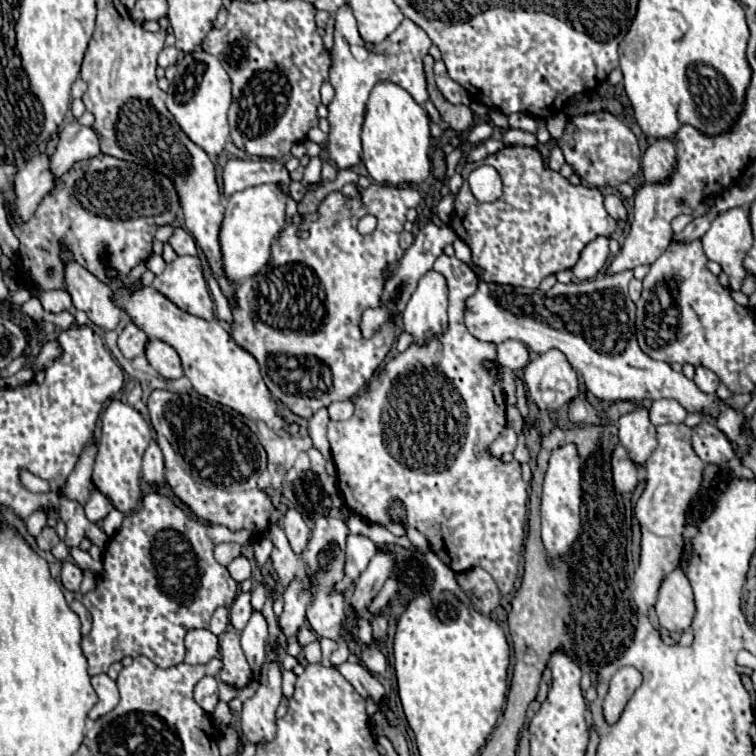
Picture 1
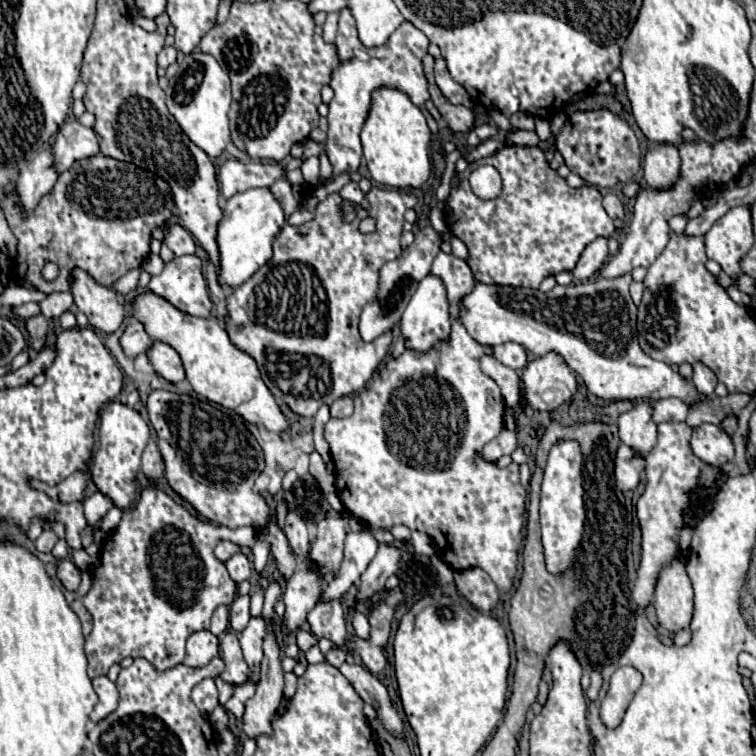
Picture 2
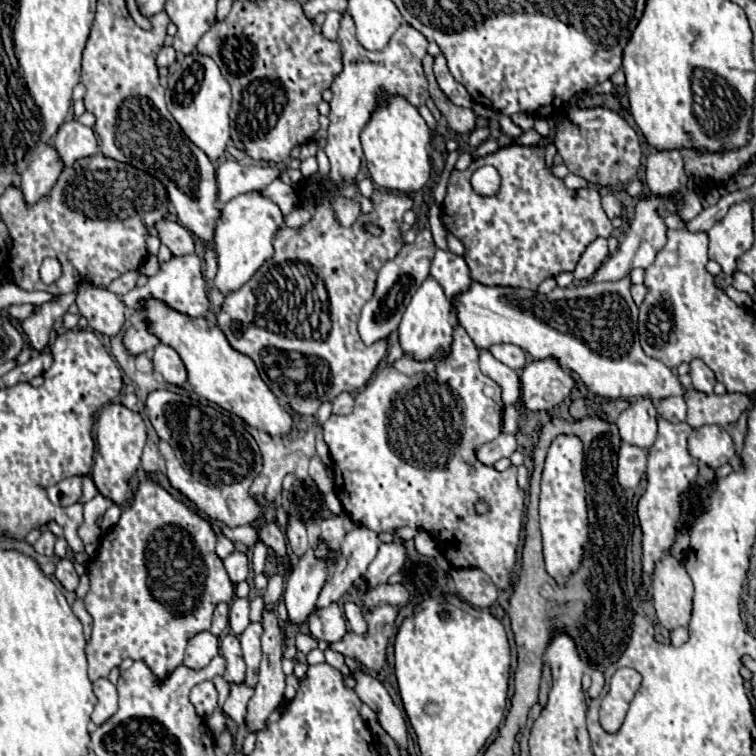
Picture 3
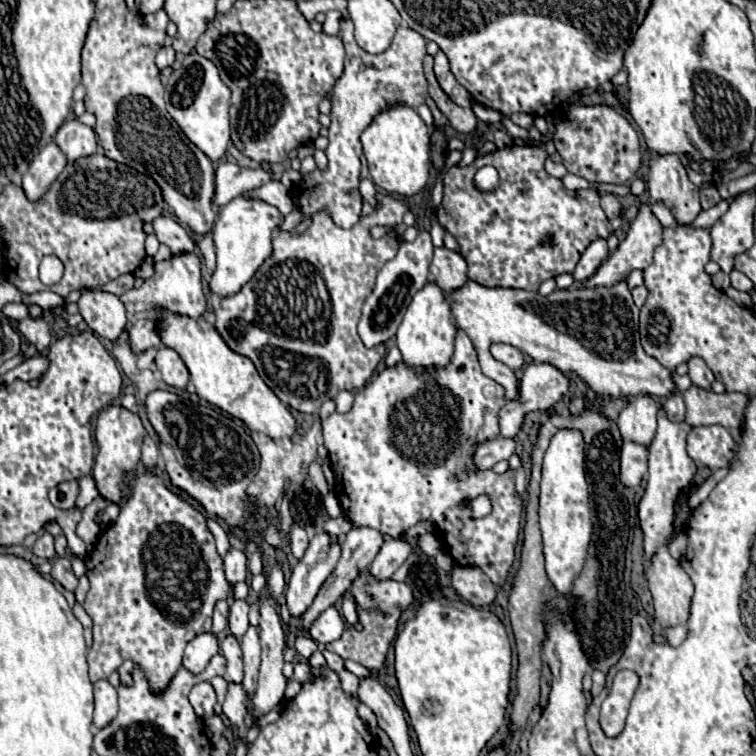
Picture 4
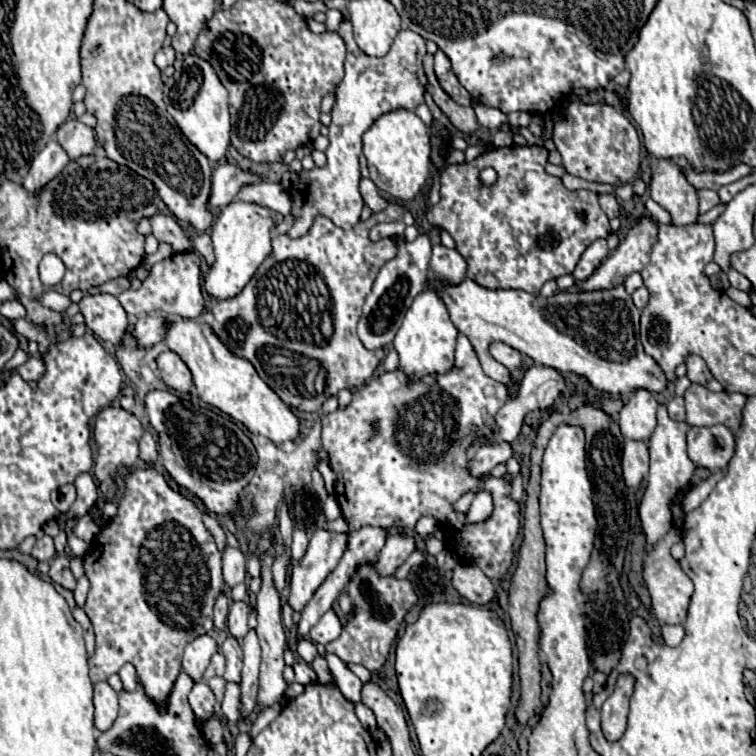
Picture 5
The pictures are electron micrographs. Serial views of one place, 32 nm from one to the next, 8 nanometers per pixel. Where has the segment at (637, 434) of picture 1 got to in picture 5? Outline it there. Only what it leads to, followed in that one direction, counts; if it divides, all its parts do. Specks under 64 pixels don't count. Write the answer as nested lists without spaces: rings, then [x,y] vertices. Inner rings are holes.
[[[638,388],[632,392],[620,410],[620,430],[630,440],[648,440],[656,428],[656,408],[658,400],[648,388]]]

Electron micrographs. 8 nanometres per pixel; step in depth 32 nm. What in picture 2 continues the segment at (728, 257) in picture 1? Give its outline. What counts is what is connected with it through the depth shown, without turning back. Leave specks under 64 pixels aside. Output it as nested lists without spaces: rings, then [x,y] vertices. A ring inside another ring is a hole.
[[[750,206],[730,208],[720,220],[716,220],[704,238],[708,258],[716,260],[730,278],[736,278],[742,272],[738,266],[740,258],[754,244]]]

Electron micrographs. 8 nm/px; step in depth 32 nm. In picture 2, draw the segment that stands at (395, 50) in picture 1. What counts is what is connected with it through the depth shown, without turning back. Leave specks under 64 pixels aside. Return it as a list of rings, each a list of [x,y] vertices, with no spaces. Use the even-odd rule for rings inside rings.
[[[344,8],[340,12],[338,36],[336,36],[340,68],[332,74],[332,82],[330,82],[334,90],[334,98],[330,102],[330,112],[328,112],[328,124],[330,124],[328,140],[324,144],[334,176],[344,172],[358,172],[362,160],[360,130],[364,126],[364,120],[368,118],[372,106],[372,92],[376,88],[380,86],[400,88],[400,92],[408,94],[416,106],[422,106],[430,98],[428,84],[422,72],[422,56],[426,54],[428,44],[430,44],[428,38],[418,28],[414,28],[410,22],[402,22],[402,26],[390,36],[390,40],[382,48],[368,50],[360,44],[356,36],[356,24],[350,10]],[[358,50],[362,50],[366,56],[358,56],[356,54]]]

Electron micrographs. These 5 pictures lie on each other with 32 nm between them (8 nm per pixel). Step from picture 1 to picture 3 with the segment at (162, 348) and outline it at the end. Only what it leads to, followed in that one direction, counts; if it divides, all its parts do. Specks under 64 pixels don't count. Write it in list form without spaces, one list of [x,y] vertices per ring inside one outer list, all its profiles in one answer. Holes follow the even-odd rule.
[[[158,344],[152,360],[154,360],[154,370],[160,372],[168,384],[182,388],[188,382],[188,372],[184,368],[184,362],[180,360],[180,356],[170,346]]]

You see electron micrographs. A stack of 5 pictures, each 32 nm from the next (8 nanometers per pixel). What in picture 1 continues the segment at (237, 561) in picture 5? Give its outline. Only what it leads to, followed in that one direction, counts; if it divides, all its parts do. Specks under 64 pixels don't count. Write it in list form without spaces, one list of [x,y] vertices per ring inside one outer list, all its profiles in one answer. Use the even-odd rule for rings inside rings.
[[[238,556],[238,558],[234,558],[228,566],[228,572],[230,572],[230,576],[236,580],[236,582],[242,582],[242,580],[246,580],[246,578],[250,578],[250,562],[248,562],[248,558],[246,556]]]

